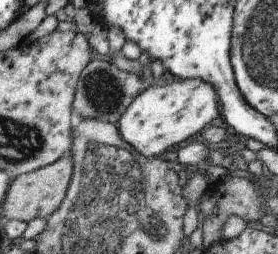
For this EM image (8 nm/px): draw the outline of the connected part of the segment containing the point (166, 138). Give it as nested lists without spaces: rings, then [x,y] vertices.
[[[177,79],[163,86],[157,83],[136,96],[115,126],[125,143],[149,160],[202,133],[216,119],[220,111],[218,101],[216,88],[199,79]]]

